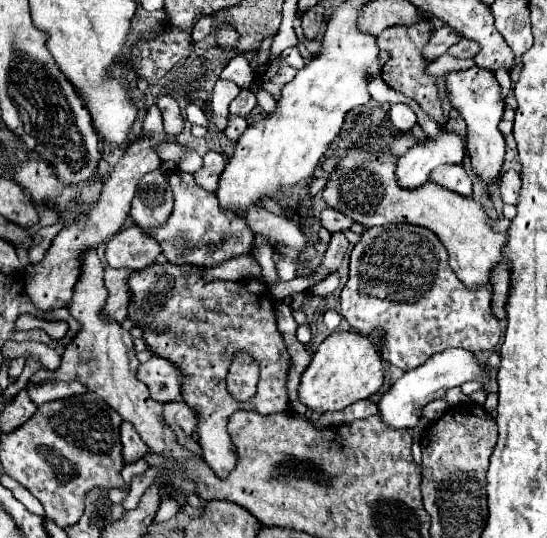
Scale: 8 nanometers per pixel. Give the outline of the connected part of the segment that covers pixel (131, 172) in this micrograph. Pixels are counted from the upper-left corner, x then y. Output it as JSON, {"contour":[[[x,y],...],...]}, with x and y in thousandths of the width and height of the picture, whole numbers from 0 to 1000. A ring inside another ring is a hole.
{"contour":[[[276,197],[265,223],[261,223],[261,245],[265,257],[243,264],[232,283],[225,286],[225,294],[218,297],[218,305],[203,316],[203,323],[196,327],[196,335],[188,338],[188,357],[185,357],[185,372],[177,375],[177,387],[170,387],[170,394],[163,394],[163,409],[155,409],[155,420],[144,416],[141,424],[115,424],[93,461],[86,465],[82,480],[68,491],[57,494],[53,506],[53,528],[46,532],[49,550],[57,554],[57,561],[79,576],[104,576],[104,572],[122,572],[130,561],[130,546],[133,546],[133,532],[141,524],[144,513],[144,494],[148,494],[148,461],[177,461],[181,450],[192,450],[196,442],[203,442],[207,435],[214,435],[236,398],[236,383],[239,372],[247,364],[250,342],[254,335],[287,316],[294,309],[294,294],[287,286],[287,271],[298,264],[309,264],[309,249],[298,242],[298,216],[291,208],[287,197]]]}

